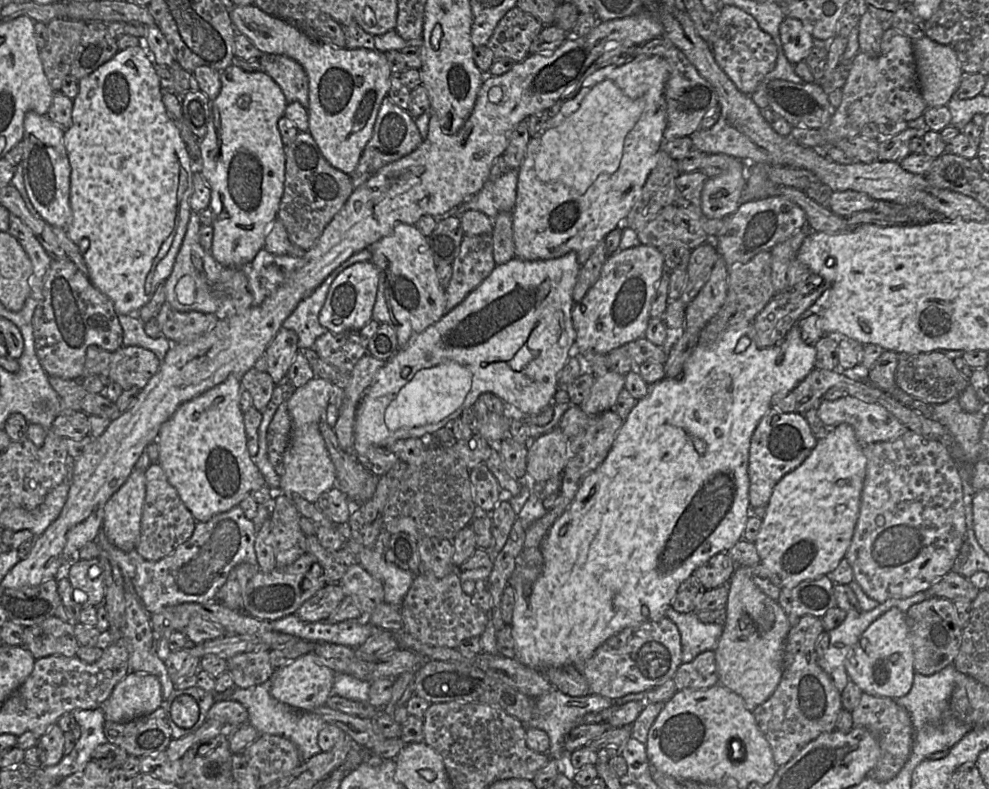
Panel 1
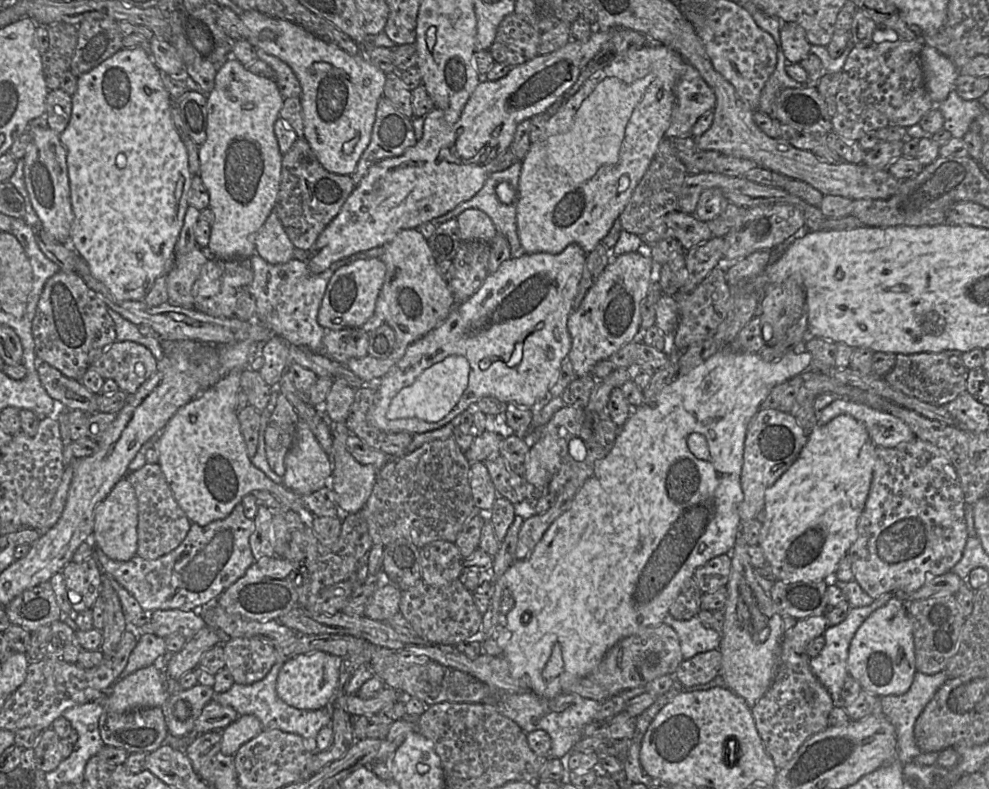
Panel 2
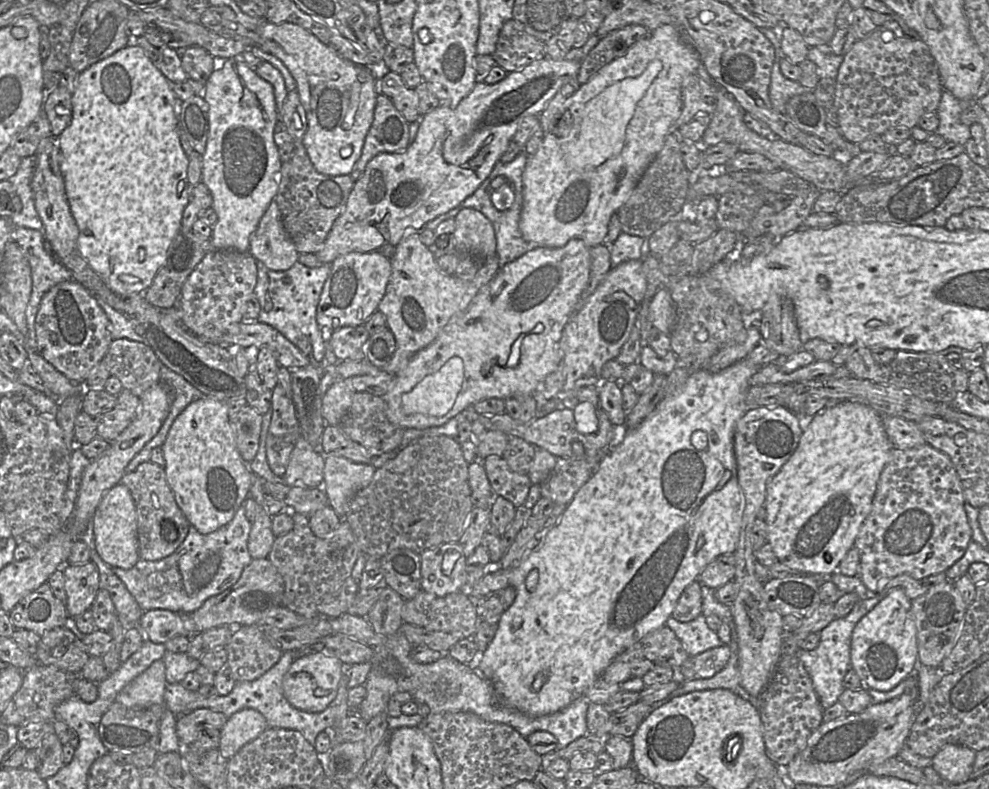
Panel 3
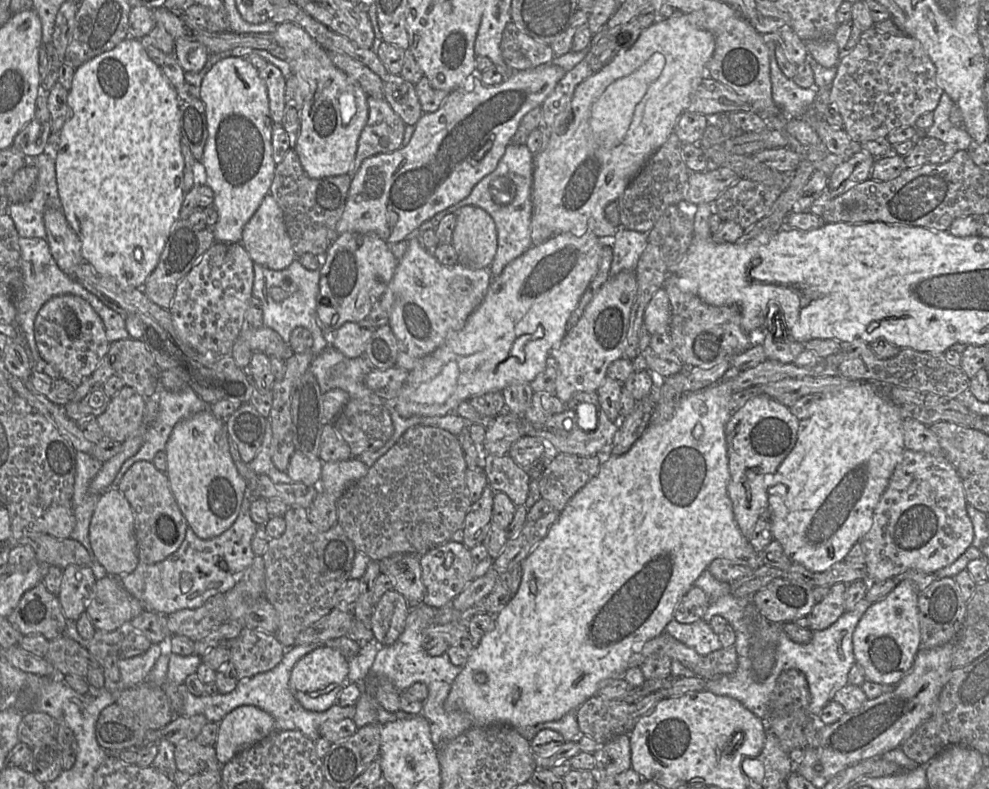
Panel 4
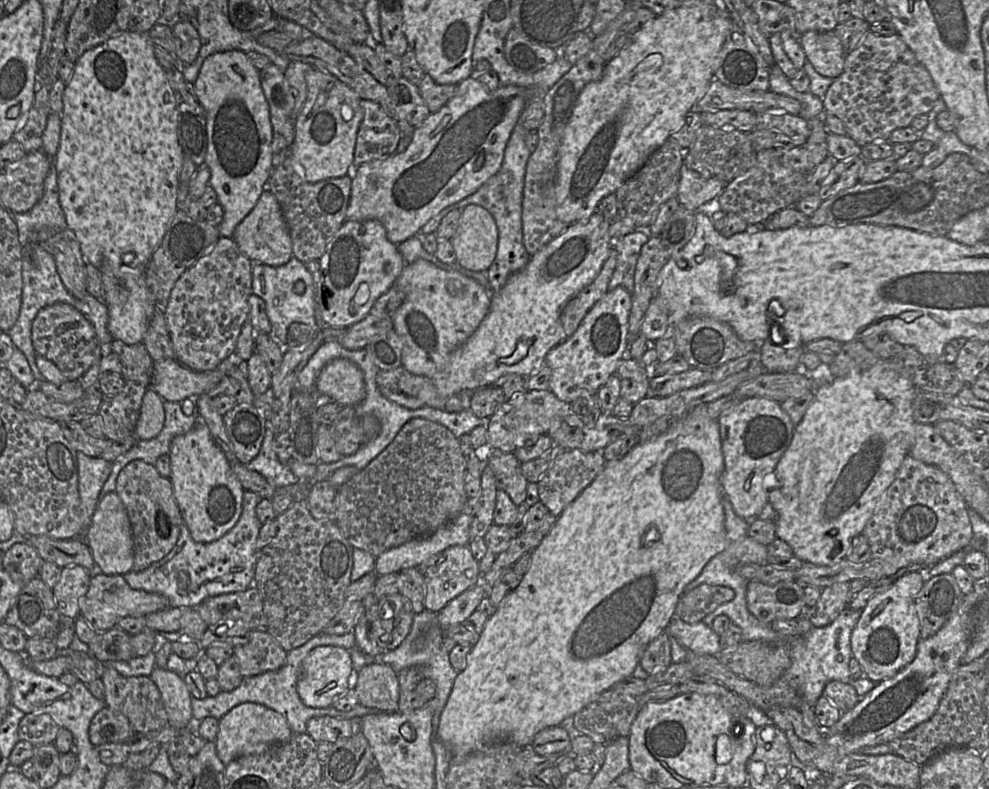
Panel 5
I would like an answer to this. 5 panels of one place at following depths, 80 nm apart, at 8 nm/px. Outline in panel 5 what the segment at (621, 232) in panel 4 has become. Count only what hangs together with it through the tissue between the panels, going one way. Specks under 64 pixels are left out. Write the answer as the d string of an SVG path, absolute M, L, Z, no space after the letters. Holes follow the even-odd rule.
M637 229L611 241L611 246L617 250L617 263L608 284L608 291L622 286L629 293L633 293L636 264L641 248L648 242L649 238L647 229Z

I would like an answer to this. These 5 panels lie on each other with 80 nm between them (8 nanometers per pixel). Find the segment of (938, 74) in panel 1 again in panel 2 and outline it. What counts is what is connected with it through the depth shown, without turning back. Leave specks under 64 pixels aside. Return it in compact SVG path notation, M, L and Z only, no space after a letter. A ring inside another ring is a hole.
M927 44L921 51L921 66L926 89L935 105L944 101L956 88L959 68L946 55Z

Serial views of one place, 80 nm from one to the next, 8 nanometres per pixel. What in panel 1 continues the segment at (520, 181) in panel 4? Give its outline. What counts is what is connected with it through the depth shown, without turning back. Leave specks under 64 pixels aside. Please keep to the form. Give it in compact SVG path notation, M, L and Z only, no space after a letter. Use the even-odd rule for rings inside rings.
M509 169L496 180L487 180L482 189L473 197L461 203L457 208L452 208L443 215L433 216L440 220L461 216L467 210L483 212L488 217L495 219L501 212L512 212L516 202L518 170Z

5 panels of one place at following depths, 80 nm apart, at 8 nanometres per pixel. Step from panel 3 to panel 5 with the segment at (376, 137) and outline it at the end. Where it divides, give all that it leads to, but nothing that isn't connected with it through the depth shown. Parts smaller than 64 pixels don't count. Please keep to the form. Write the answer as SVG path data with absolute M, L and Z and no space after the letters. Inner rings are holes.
M361 99L360 104L364 110L364 118L357 133L355 166L351 165L347 173L351 179L355 177L356 168L361 164L394 154L401 138L398 123L379 103Z

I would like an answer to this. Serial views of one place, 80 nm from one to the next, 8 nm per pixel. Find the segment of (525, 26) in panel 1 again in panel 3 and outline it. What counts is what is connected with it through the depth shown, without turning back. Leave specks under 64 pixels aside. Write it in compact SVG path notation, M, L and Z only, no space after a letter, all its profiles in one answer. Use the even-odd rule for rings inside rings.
M511 18L499 32L492 57L509 73L547 57L545 47L545 42L530 35L520 21Z

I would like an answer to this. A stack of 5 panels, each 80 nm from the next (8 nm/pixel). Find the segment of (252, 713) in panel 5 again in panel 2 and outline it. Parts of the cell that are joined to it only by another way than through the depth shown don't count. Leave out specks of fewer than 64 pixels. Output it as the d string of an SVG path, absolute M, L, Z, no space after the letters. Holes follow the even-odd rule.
M241 715L221 731L223 755L233 756L239 748L263 731L260 720L254 715Z

